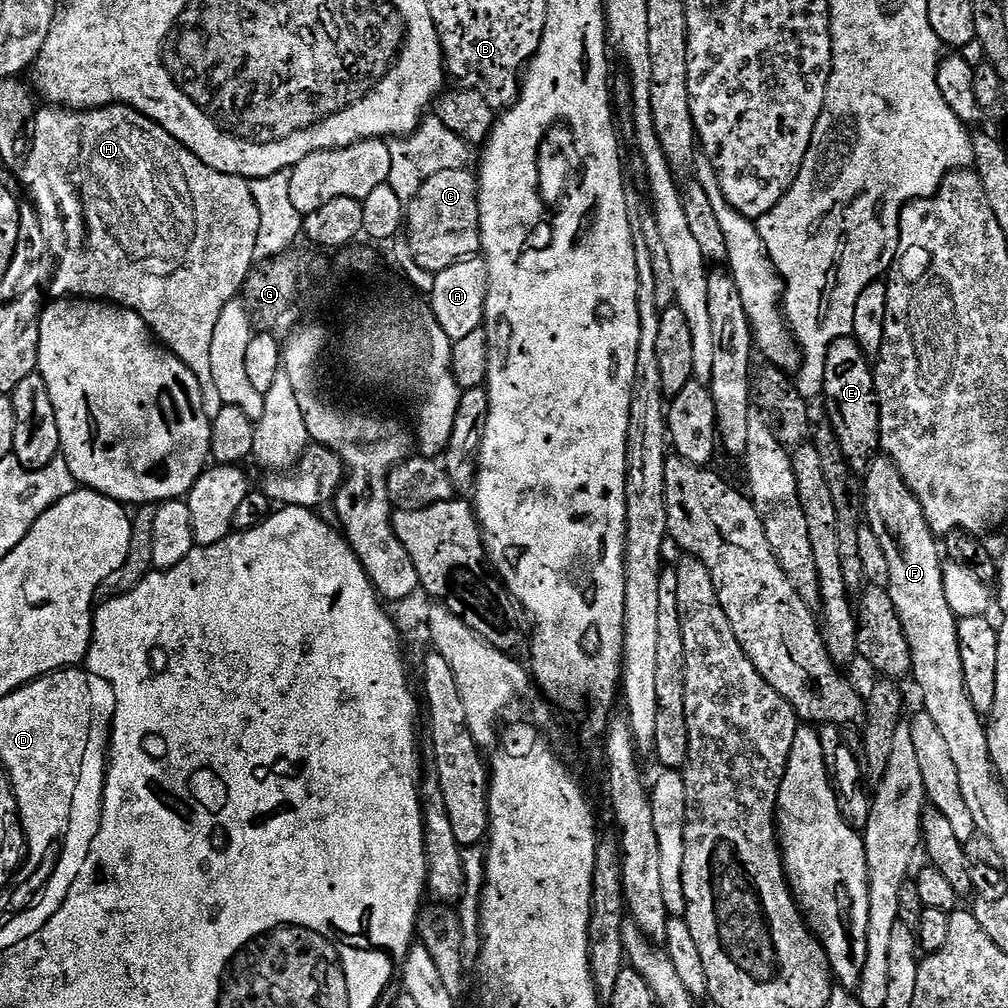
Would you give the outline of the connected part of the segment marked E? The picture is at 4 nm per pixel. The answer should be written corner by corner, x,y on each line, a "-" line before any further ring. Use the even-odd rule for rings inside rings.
851,336
838,338
828,347
823,400
828,407
827,423
832,425
834,434
842,446
842,454
853,469
867,469
873,457
881,451
880,401
876,398
873,365

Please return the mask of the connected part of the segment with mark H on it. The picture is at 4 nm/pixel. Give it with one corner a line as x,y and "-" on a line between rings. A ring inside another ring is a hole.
111,104
105,108
87,110
69,110
59,106
41,107
36,114
32,149
28,160
22,166
23,172
24,180
28,183
28,192
32,195
30,203
42,222
42,234
46,234
48,251
54,261
50,279
46,284
46,288
53,292
51,295
56,298
102,300
137,312
152,329
157,341
168,351
173,352
194,374
194,378
198,378
204,395
202,406
206,406
206,418
210,421
218,418
218,410
222,410
225,404
218,394
210,366
210,346
214,343
214,330
218,326
222,310
226,310
228,303
241,295
246,278
257,263
255,246
258,239
259,212
251,194
249,181
243,176
222,174
206,166
206,162
199,160
186,145
175,140
163,126
155,124
149,116
144,116
138,110
128,108
124,104

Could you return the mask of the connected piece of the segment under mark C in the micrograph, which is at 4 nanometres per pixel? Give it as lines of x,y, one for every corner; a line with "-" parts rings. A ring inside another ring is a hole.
468,168
442,170
442,174
426,178
426,182
422,182
422,190
418,190
418,194
414,194
414,198
407,201
406,239
422,270
430,270
435,274
454,266
459,260
475,257
480,252
480,189
477,177
470,173

